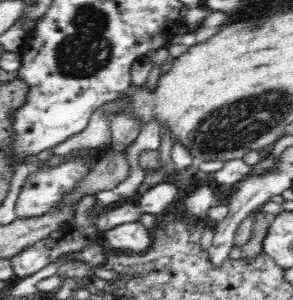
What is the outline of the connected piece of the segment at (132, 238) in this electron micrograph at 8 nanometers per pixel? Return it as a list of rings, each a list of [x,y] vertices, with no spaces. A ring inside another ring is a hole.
[[[141,222],[123,223],[110,231],[103,232],[100,241],[108,251],[143,253],[151,245],[151,232]]]

